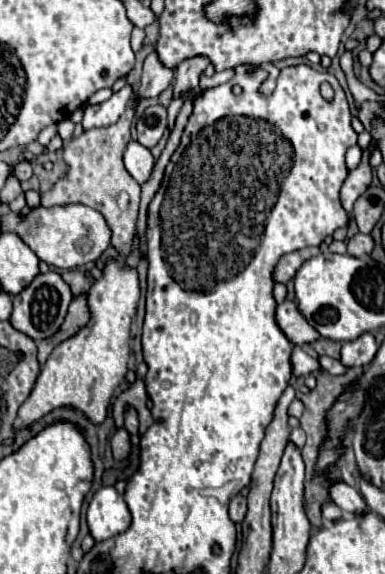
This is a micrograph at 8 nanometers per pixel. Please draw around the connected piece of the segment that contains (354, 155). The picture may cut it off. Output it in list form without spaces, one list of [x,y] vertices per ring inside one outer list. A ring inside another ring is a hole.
[[[351,146],[347,150],[347,168],[355,170],[361,164],[361,156],[363,156],[363,150],[359,146]]]

